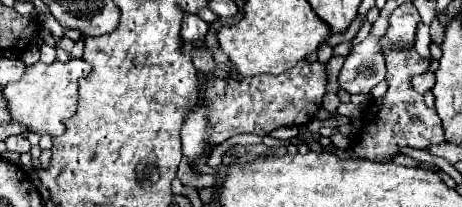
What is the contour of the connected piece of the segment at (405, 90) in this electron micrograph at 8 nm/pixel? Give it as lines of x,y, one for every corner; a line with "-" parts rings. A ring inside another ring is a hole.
415,49
409,53
387,53
387,83
389,89
383,97
375,99
369,105
369,113
365,115
367,131
373,133
361,133
357,137
357,145
353,145
353,151
361,159
373,159
373,161
389,161
389,157
397,155
401,147
415,147
425,149
431,143
443,143
443,127
439,115
429,109
423,103
423,95
413,91
411,77
417,73
425,73
429,69
429,59
423,59
-
373,127
373,129
371,129

